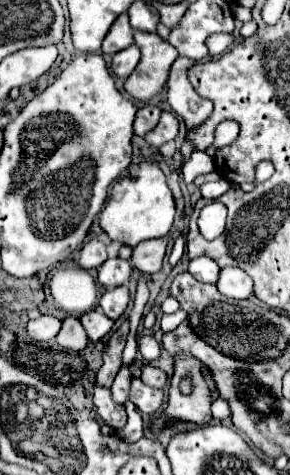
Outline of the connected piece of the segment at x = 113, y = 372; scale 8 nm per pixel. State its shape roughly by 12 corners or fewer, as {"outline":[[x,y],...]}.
{"outline":[[129,324],[111,336],[97,384],[111,386],[119,368]]}

